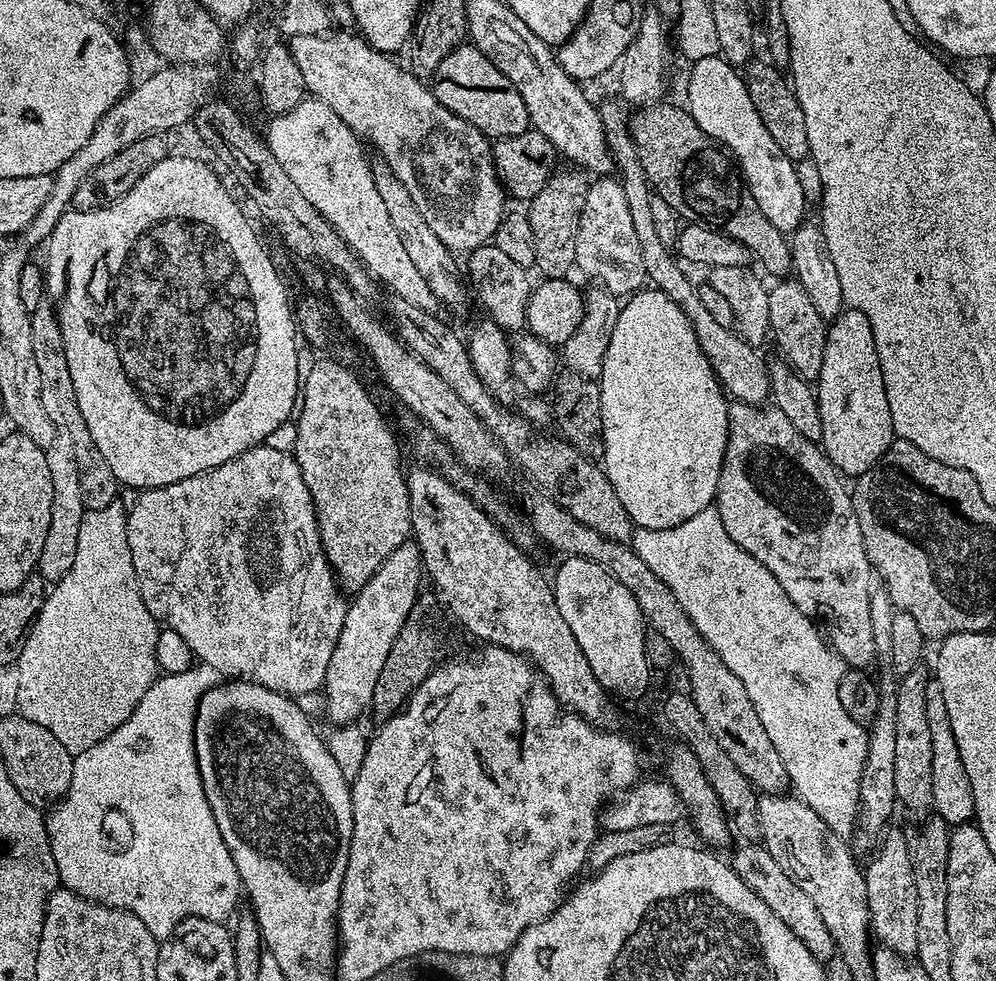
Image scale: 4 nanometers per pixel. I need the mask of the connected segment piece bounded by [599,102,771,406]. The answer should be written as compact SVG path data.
M612 102L599 105L600 117L602 118L606 142L611 152L613 165L626 195L626 202L629 203L631 218L633 219L634 232L638 237L638 244L642 250L643 268L647 281L660 291L687 316L687 320L694 327L695 337L702 352L706 354L707 361L720 381L725 393L735 401L743 404L761 405L771 395L771 384L767 361L760 358L759 352L753 345L746 343L739 336L739 333L732 328L719 325L711 313L703 305L699 289L692 284L689 278L680 268L679 259L671 249L666 247L664 242L659 240L655 231L654 217L651 215L650 198L653 195L648 175L642 167L641 159L638 158L637 146L633 142L632 133L627 127L625 116L621 110Z

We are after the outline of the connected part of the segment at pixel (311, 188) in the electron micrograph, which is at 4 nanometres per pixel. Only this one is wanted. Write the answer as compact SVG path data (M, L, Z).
M305 98L294 111L272 116L269 121L266 139L274 158L282 162L286 174L290 174L290 179L298 185L302 194L306 194L306 199L336 227L340 237L352 247L364 267L381 285L389 284L395 295L414 302L414 306L422 306L422 310L436 312L438 301L434 290L426 286L426 278L418 274L418 266L410 262L410 254L406 254L404 247L396 243L394 222L390 222L390 214L386 214L386 205L378 194L378 186L374 184L372 164L364 157L365 145L361 137L352 132L350 126L346 126L346 122L342 122L342 118L334 114L334 110L330 110L326 102L315 98Z

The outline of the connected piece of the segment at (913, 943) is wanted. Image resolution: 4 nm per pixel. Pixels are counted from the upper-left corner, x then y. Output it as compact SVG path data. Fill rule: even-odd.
M891 828L883 833L885 836L876 854L865 867L870 930L883 947L903 956L912 956L918 946L918 894L915 893L914 870L910 863L907 835Z

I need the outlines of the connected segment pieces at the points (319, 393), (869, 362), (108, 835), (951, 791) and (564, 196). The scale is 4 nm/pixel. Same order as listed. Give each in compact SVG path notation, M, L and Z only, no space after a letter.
M316 360L309 368L307 365L302 376L302 399L298 404L298 419L295 423L297 426L297 444L294 455L298 462L298 470L302 470L302 478L310 490L310 498L316 507L316 521L318 522L324 553L336 574L341 589L355 594L359 592L362 586L366 586L366 582L370 582L370 578L374 578L378 566L382 566L382 562L386 558L390 558L390 554L394 554L394 550L398 550L398 546L406 543L412 530L412 507L408 493L408 478L405 465L400 465L400 448L396 445L396 436L388 429L388 424L384 421L379 406L372 401L372 396L364 389L363 382L346 365L339 364L336 360Z
M845 307L827 325L827 331L821 374L814 381L818 410L822 414L819 443L837 472L859 478L875 466L892 445L890 402L886 402L886 386L870 318L866 318L862 310Z
M199 662L182 670L182 674L157 675L156 681L146 690L146 694L142 694L138 706L134 706L130 718L126 718L126 722L122 722L122 726L118 726L113 732L106 734L106 738L102 738L102 742L90 746L90 750L82 750L73 755L72 781L68 787L68 793L51 805L44 821L50 838L50 850L54 854L54 866L60 875L60 884L88 900L95 900L97 904L104 904L107 908L121 908L142 918L142 922L146 922L146 930L150 930L150 934L154 934L157 938L169 936L183 920L191 916L221 922L227 921L227 916L231 917L237 911L236 903L242 900L242 885L238 866L234 866L234 858L230 856L230 850L226 846L226 842L222 840L222 830L218 830L218 822L214 820L214 810L210 806L210 802L206 798L206 790L202 786L202 778L196 761L196 747L194 746L194 722L196 721L198 702L205 690L216 687L221 683L221 680L221 674L218 670L214 670L214 666Z
M932 678L926 686L926 723L930 726L930 738L934 749L932 771L932 812L950 825L967 824L975 817L974 790L970 790L970 778L966 778L966 766L962 766L962 754L958 754L958 742L954 742L954 730L950 730L950 713L942 699L942 686Z
M557 170L526 208L530 226L534 229L534 268L541 272L541 277L549 280L559 280L567 277L568 271L573 271L578 246L578 226L582 222L582 206L586 206L589 177L580 170L568 171L572 172Z

